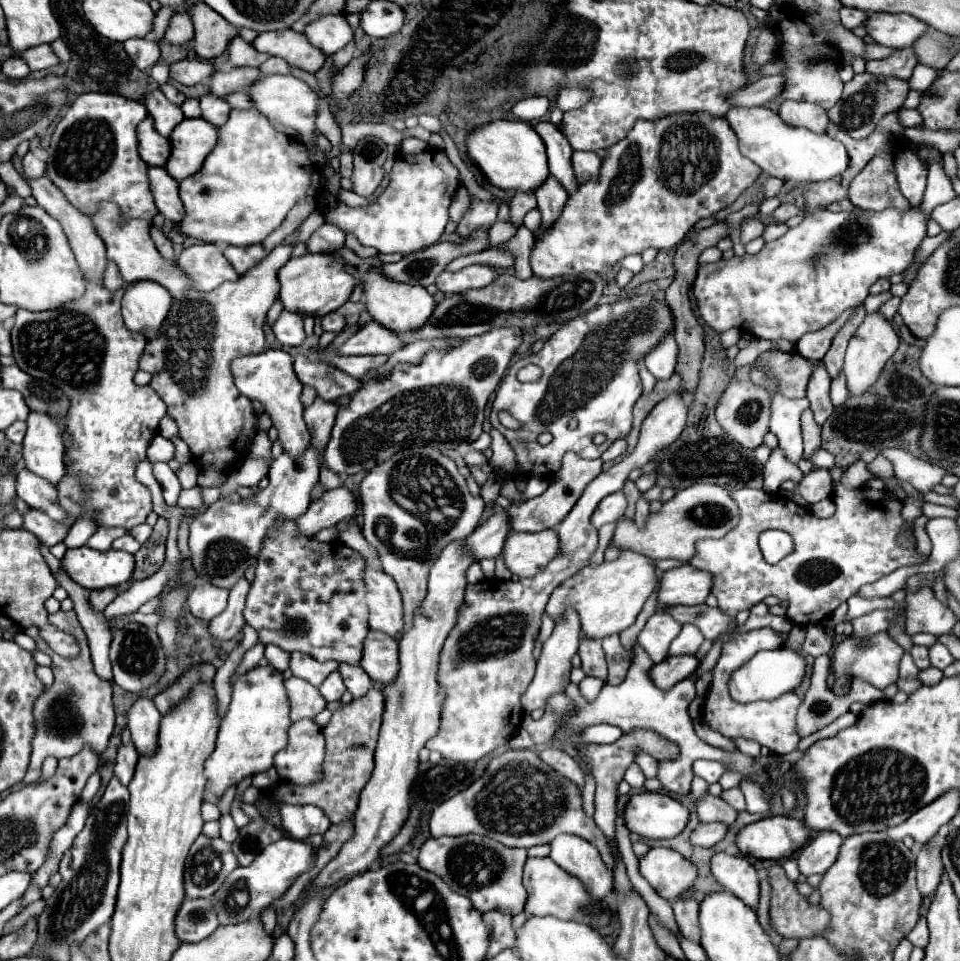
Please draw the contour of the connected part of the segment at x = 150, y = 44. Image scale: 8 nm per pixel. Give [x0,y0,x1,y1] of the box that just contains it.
[124,37,160,69]

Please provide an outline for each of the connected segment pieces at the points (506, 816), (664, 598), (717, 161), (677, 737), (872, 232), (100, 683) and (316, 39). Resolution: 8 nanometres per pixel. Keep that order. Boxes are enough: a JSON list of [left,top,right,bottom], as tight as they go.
[[430,749,614,867],[656,565,712,609],[530,113,762,279],[566,643,766,795],[694,207,928,343],[24,611,114,783],[306,15,354,57]]

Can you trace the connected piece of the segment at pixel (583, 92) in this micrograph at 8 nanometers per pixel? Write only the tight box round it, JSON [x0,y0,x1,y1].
[556,85,592,111]

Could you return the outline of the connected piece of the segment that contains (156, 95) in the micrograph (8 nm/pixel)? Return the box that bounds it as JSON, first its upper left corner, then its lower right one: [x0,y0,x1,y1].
[146,89,184,137]

